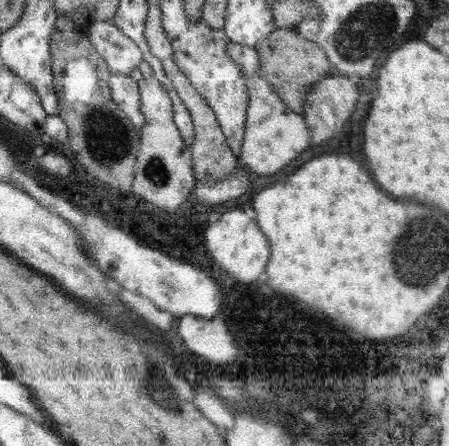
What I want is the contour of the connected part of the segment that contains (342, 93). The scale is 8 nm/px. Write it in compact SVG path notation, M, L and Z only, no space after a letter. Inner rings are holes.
M332 73L323 80L312 83L307 90L301 93L300 101L303 106L301 116L311 144L319 144L319 142L335 136L343 128L345 120L351 116L351 112L355 110L355 104L357 104L359 94L357 94L355 86L355 79Z

